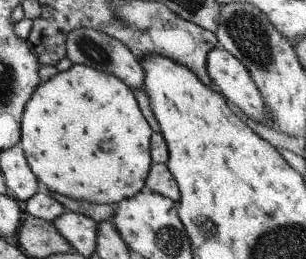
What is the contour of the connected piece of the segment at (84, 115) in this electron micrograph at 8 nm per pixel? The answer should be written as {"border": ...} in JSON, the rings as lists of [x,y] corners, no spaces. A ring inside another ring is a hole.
{"border":[[[72,64],[34,88],[23,107],[19,142],[32,173],[46,189],[75,200],[114,205],[144,187],[151,164],[151,133],[132,90],[121,79],[89,65]]]}

